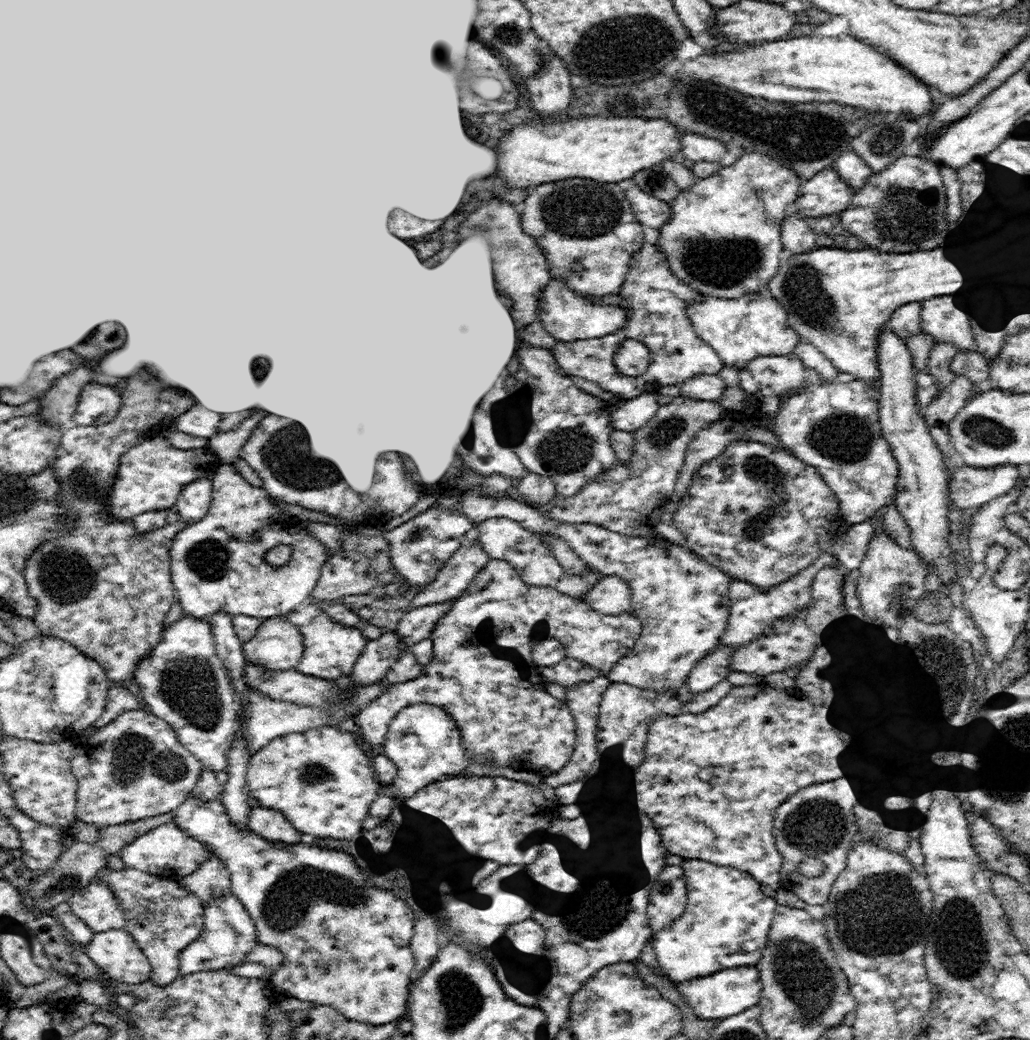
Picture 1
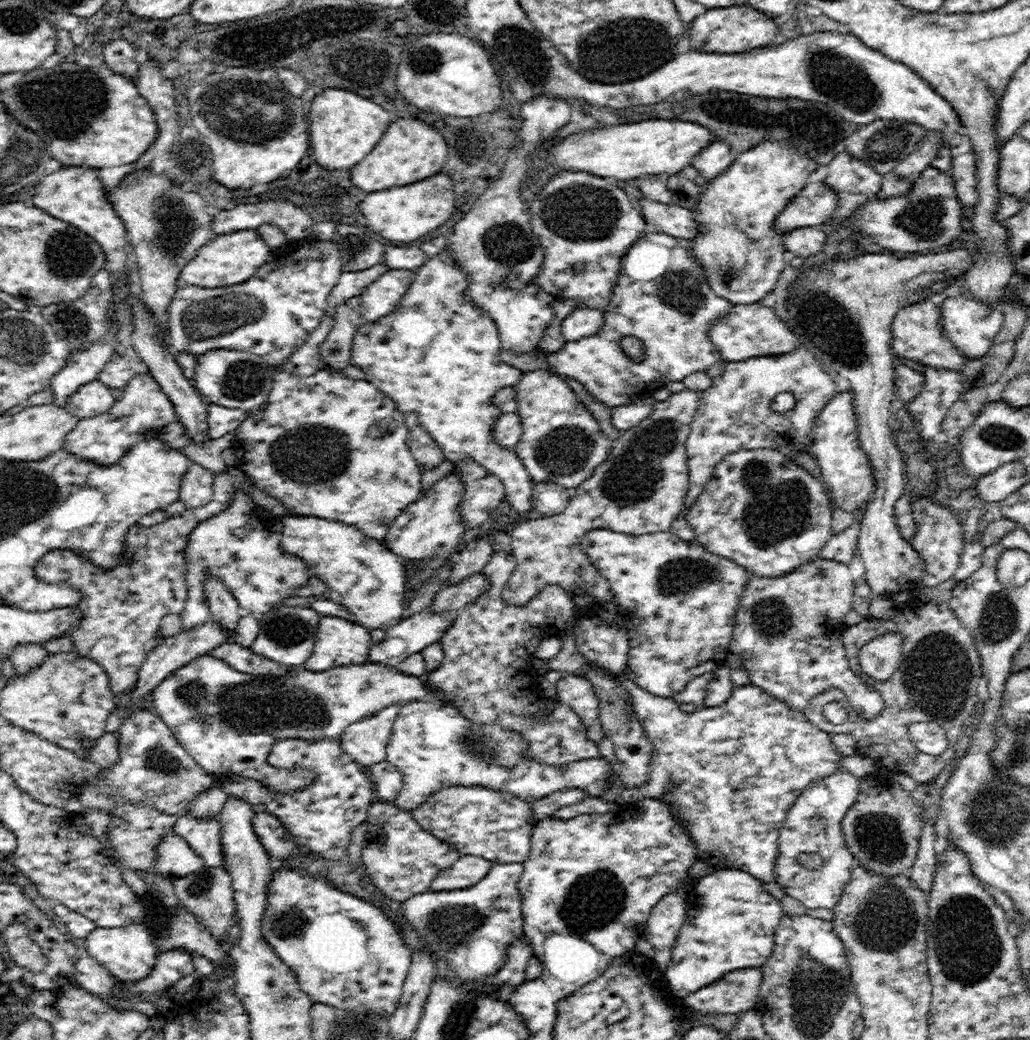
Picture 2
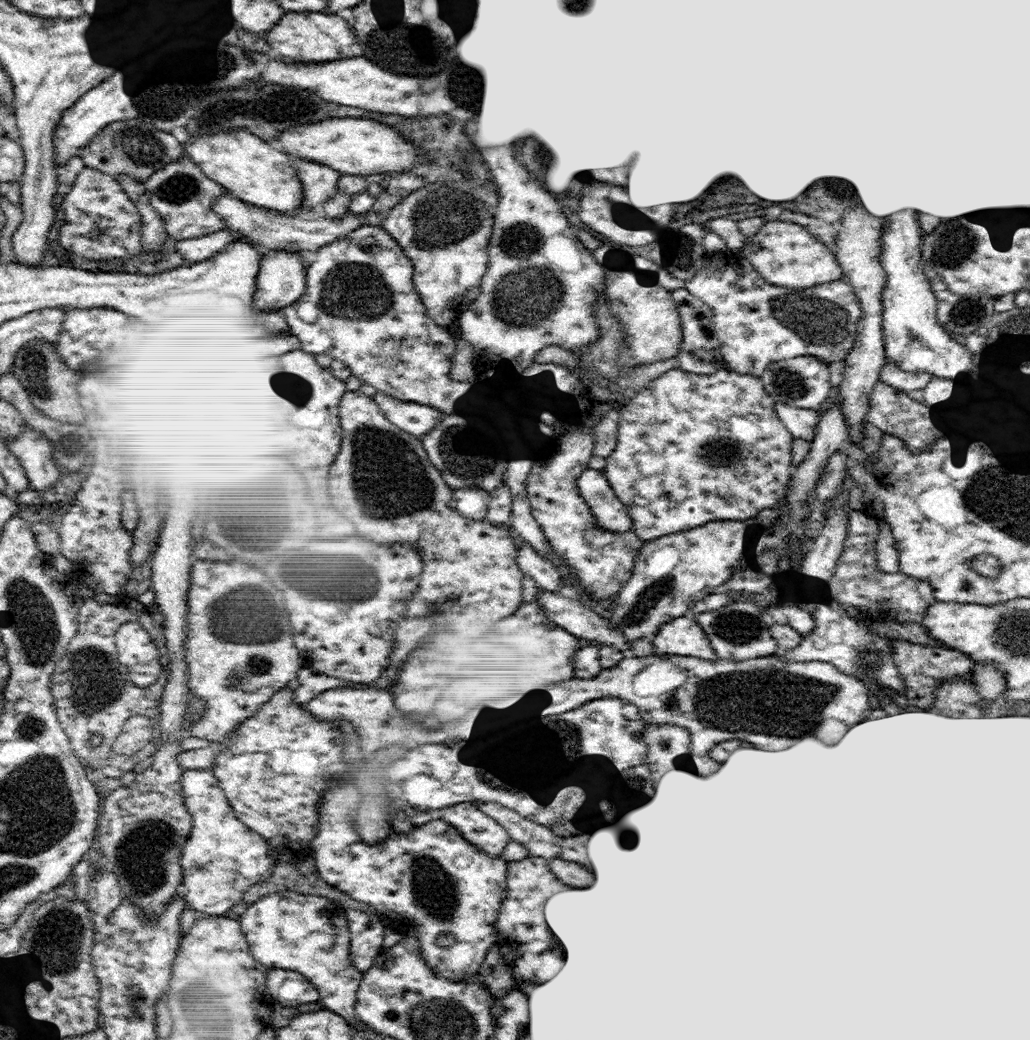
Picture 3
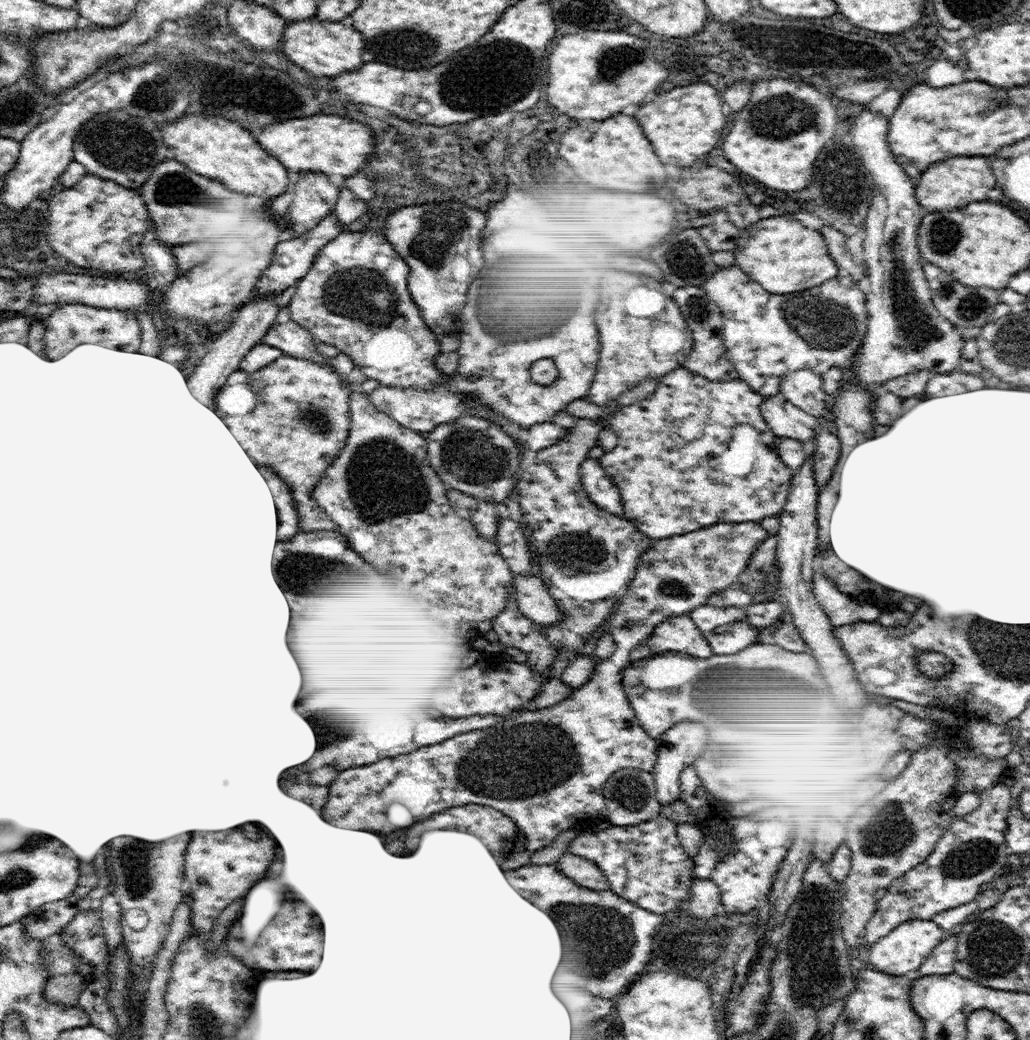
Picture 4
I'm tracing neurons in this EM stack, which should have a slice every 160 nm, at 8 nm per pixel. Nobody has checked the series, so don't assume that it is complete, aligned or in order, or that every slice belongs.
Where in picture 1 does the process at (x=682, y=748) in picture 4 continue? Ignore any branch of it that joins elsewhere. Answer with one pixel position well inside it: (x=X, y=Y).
(x=481, y=672)

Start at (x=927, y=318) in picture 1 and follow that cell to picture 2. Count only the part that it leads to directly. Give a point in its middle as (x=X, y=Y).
(x=971, y=327)

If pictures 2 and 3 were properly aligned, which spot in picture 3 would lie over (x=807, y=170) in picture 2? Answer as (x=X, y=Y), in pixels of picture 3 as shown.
(x=222, y=170)

